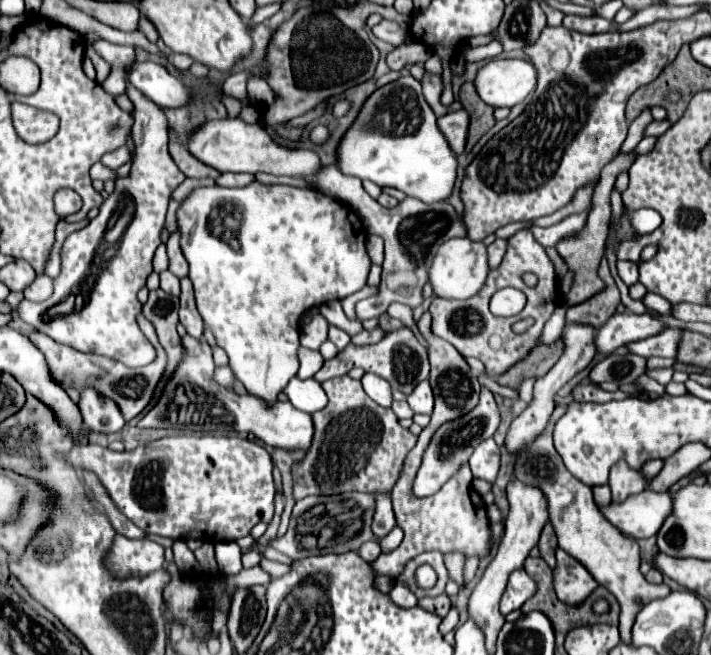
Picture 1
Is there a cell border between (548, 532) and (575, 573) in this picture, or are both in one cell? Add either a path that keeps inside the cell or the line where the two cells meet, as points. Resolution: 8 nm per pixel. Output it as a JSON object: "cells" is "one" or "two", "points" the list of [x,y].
{"cells":"two","points":[[553,569],[556,565],[556,550],[559,547]]}

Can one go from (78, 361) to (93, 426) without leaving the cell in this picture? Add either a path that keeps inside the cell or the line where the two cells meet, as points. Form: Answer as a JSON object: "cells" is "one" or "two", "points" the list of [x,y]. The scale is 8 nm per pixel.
{"cells":"two","points":[[81,393],[86,388],[93,388],[99,395],[113,400],[118,405],[119,411],[127,423]]}

